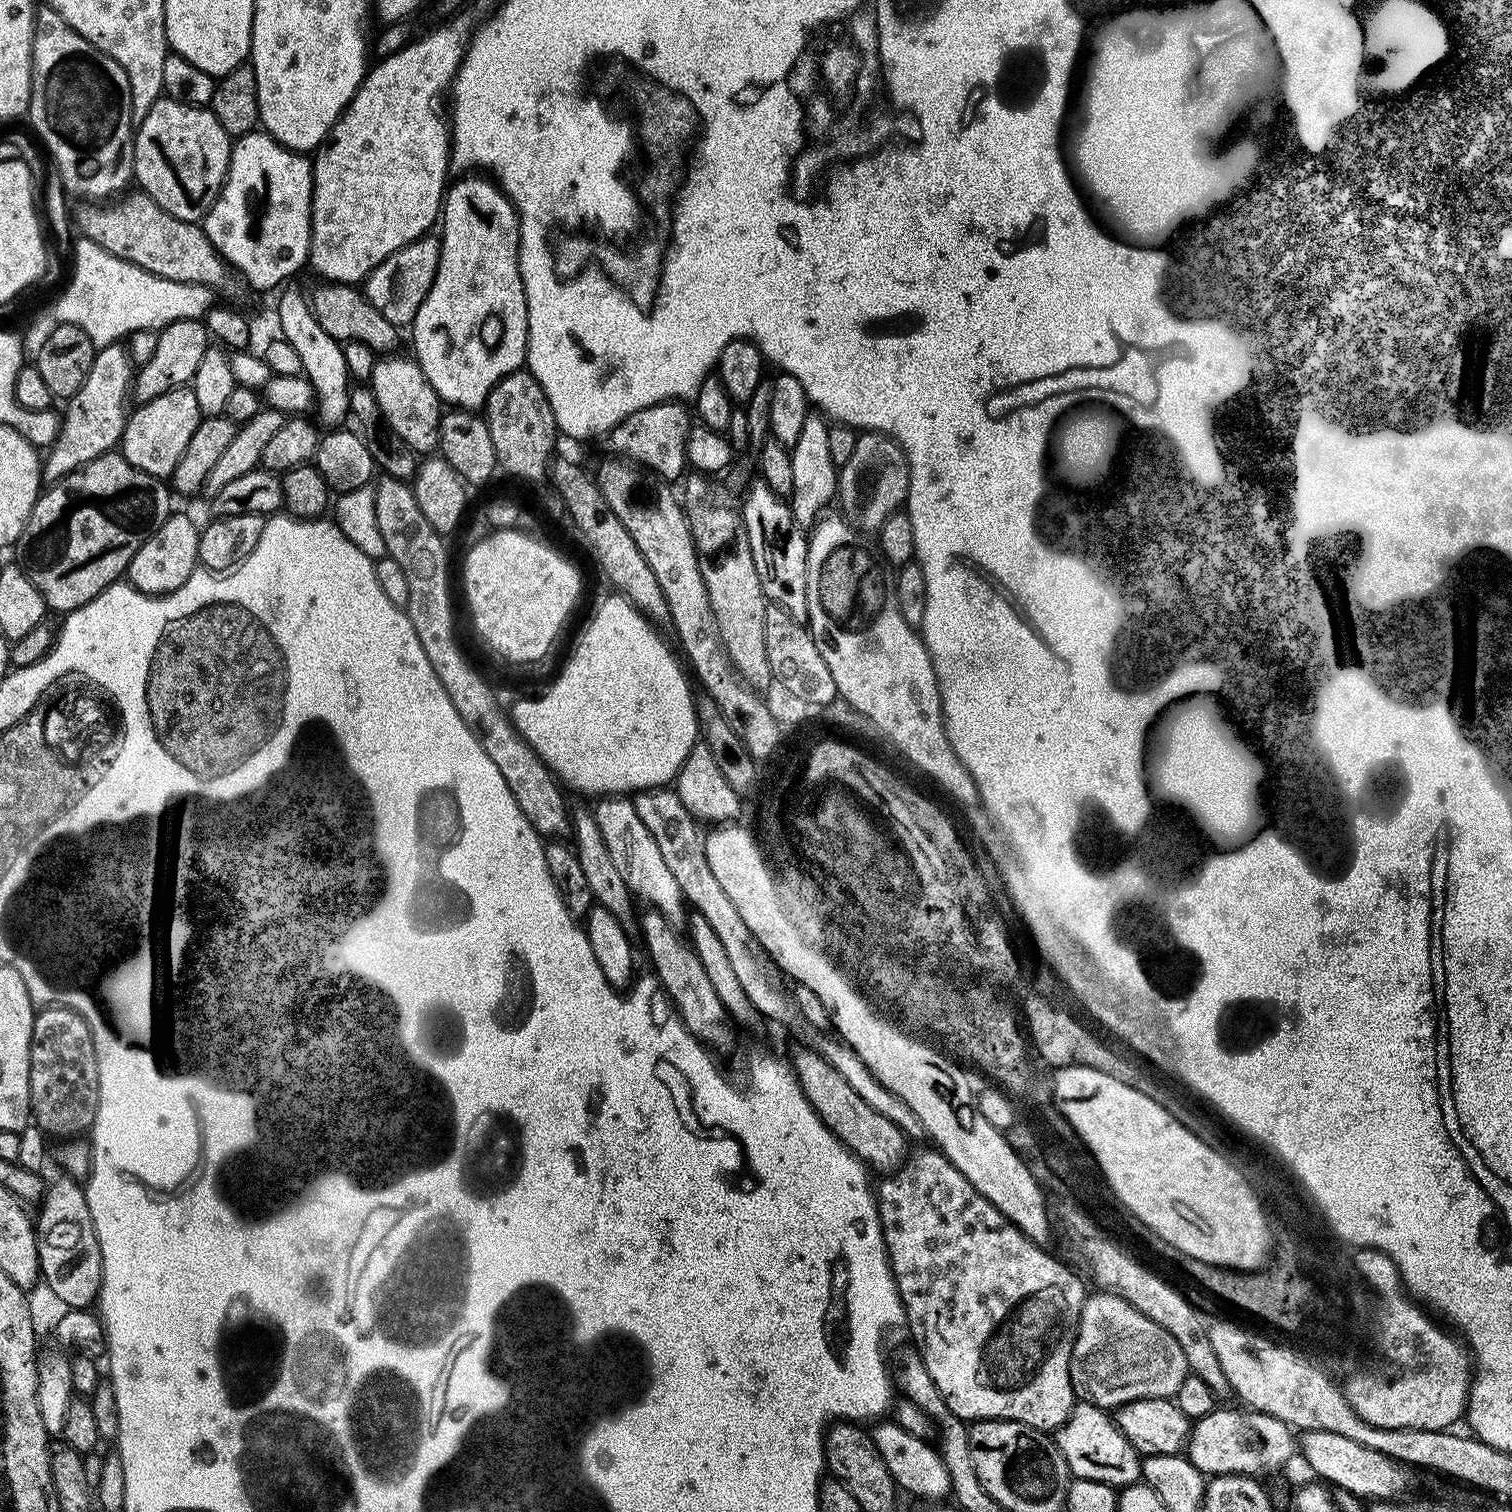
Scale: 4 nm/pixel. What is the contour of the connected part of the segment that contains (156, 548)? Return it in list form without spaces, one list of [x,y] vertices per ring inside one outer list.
[[[179,514],[168,516],[166,522],[162,522],[162,526],[158,526],[158,530],[154,534],[150,534],[150,538],[146,538],[146,542],[142,542],[142,546],[138,546],[138,554],[134,554],[134,558],[130,558],[130,566],[126,573],[127,583],[148,596],[165,596],[178,590],[178,586],[185,584],[190,578],[190,574],[194,574],[198,570],[200,564],[198,558],[199,541],[200,528],[190,517],[179,516]]]

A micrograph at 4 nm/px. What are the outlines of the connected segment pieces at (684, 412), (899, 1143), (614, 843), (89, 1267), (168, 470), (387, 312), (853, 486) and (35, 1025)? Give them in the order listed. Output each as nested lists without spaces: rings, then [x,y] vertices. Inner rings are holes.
[[[663,400],[660,404],[646,406],[627,416],[618,427],[607,433],[606,440],[616,451],[613,453],[617,457],[627,458],[643,467],[651,468],[652,471],[660,473],[663,480],[676,482],[686,472],[688,464],[686,438],[693,423],[694,416],[687,403],[678,400]]]
[[[815,1047],[800,1048],[793,1056],[790,1056],[792,1071],[796,1074],[796,1081],[800,1084],[800,1088],[804,1091],[804,1096],[810,1102],[812,1109],[822,1118],[822,1122],[831,1132],[836,1135],[844,1143],[848,1151],[853,1152],[859,1160],[864,1161],[869,1169],[877,1168],[880,1174],[891,1174],[899,1170],[910,1155],[909,1137],[904,1135],[903,1130],[897,1124],[890,1122],[890,1118],[886,1118],[878,1110],[874,1110],[874,1106],[869,1106],[861,1096],[846,1083],[846,1078],[842,1078],[842,1074],[838,1074],[838,1070],[834,1070],[834,1066],[830,1066],[830,1062],[826,1062],[826,1058],[822,1058],[816,1053]]]
[[[604,798],[595,805],[598,830],[602,830],[602,839],[610,850],[610,858],[614,866],[622,874],[626,886],[631,890],[633,897],[645,900],[645,905],[651,906],[660,912],[674,925],[680,926],[686,920],[686,901],[682,890],[678,890],[678,882],[674,874],[666,866],[662,853],[658,850],[654,838],[650,838],[650,830],[642,826],[642,821],[635,812],[631,799],[628,798]]]
[[[67,1174],[47,1185],[35,1226],[41,1277],[49,1290],[70,1310],[89,1309],[99,1297],[104,1259],[85,1198],[83,1185]]]
[[[191,386],[171,388],[166,390],[166,394],[158,394],[158,398],[150,398],[150,402],[136,404],[131,409],[124,424],[124,433],[120,436],[119,451],[126,462],[138,470],[151,476],[171,477],[174,466],[178,466],[178,458],[182,458],[201,419],[198,398],[194,398]]]
[[[425,234],[413,244],[399,248],[390,258],[386,258],[362,282],[364,297],[374,306],[374,310],[397,326],[411,325],[418,314],[418,306],[426,302],[430,286],[434,286],[434,274],[438,270],[440,242],[435,235]]]
[[[861,431],[854,454],[838,468],[838,505],[843,519],[861,533],[875,533],[884,525],[884,519],[907,501],[909,478],[906,454],[891,436]]]
[[[59,1006],[41,1009],[32,1018],[30,1116],[35,1126],[49,1137],[72,1138],[91,1129],[100,1101],[94,1038],[88,1023],[74,1010]]]

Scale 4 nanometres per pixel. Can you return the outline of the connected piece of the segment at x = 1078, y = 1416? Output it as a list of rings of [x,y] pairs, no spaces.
[[[1077,1403],[1068,1415],[1068,1421],[1055,1429],[1054,1439],[1075,1479],[1106,1482],[1117,1490],[1123,1490],[1141,1479],[1140,1453],[1134,1450],[1122,1430],[1118,1430],[1115,1419],[1097,1404]]]

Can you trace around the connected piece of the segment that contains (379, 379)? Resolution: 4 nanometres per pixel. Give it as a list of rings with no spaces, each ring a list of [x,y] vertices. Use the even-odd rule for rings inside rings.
[[[388,354],[383,358],[377,359],[374,366],[374,374],[370,381],[372,393],[386,418],[386,422],[390,422],[390,430],[394,430],[394,434],[398,434],[398,438],[402,438],[402,442],[406,442],[406,446],[410,446],[418,454],[435,453],[440,442],[441,398],[434,390],[434,386],[430,386],[426,374],[422,374],[422,370],[415,359],[411,355],[400,355]]]

